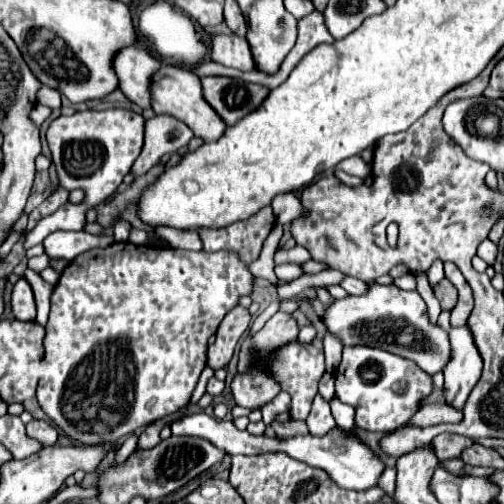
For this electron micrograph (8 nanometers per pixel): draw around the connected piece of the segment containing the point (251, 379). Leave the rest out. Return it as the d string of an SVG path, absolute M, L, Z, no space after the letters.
M259 366L249 374L237 374L231 384L231 390L235 396L235 404L249 410L261 408L281 392L279 384L267 374L267 370Z

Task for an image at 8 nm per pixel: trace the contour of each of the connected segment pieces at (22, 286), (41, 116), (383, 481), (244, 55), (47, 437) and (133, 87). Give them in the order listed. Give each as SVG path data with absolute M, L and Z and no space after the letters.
M19 278L19 282L13 286L11 312L17 320L23 320L23 322L35 320L35 300L33 300L31 286L27 284L25 278Z
M37 104L37 106L31 110L31 120L33 120L37 126L41 126L41 124L47 120L49 114L51 114L51 108L49 108L49 106Z
M385 468L385 470L383 470L383 474L379 476L379 486L381 486L387 494L391 494L391 492L395 490L395 468Z
M211 34L211 60L227 68L255 70L255 62L245 38L237 34Z
M31 420L27 424L27 434L35 440L39 440L43 446L53 446L58 439L58 431L55 430L55 426L51 426L49 422L45 420Z
M127 46L115 54L115 74L119 78L119 90L137 106L151 106L151 76L161 68L149 52L139 46Z

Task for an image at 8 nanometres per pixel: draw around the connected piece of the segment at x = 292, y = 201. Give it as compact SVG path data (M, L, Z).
M279 194L273 200L273 212L277 216L277 222L285 226L285 224L291 224L295 218L303 216L305 210L295 194Z

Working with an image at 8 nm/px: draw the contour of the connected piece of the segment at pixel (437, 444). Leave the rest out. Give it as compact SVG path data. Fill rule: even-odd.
M439 434L431 448L437 456L439 462L445 462L445 460L451 460L451 458L459 458L463 450L467 450L469 446L473 444L471 438L463 438L463 436L457 436L457 434Z

